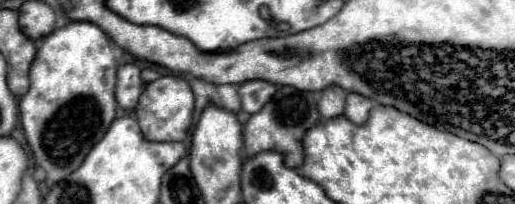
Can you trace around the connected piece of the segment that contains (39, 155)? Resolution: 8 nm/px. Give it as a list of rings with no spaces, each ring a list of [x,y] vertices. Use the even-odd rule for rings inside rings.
[[[67,22],[63,28],[57,28],[53,34],[41,40],[41,48],[37,50],[35,62],[29,70],[31,88],[21,98],[21,124],[25,130],[25,138],[35,152],[37,164],[47,172],[47,186],[53,188],[61,180],[65,180],[73,170],[81,166],[89,150],[103,138],[105,130],[115,118],[117,100],[115,100],[115,56],[109,46],[107,34],[91,24],[91,22]]]

